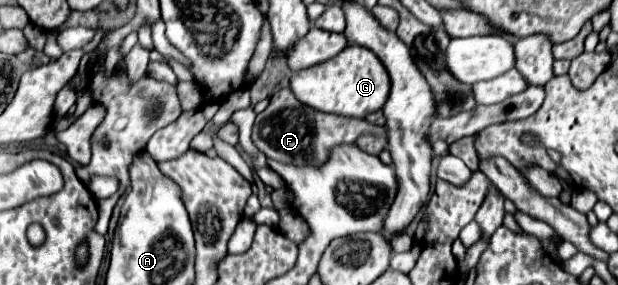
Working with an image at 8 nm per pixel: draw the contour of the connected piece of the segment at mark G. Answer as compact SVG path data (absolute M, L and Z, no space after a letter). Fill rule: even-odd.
M350 44L332 60L326 60L302 72L294 72L290 80L290 88L300 102L320 112L352 116L352 118L366 118L368 114L384 106L390 94L390 78L382 62L370 50Z

